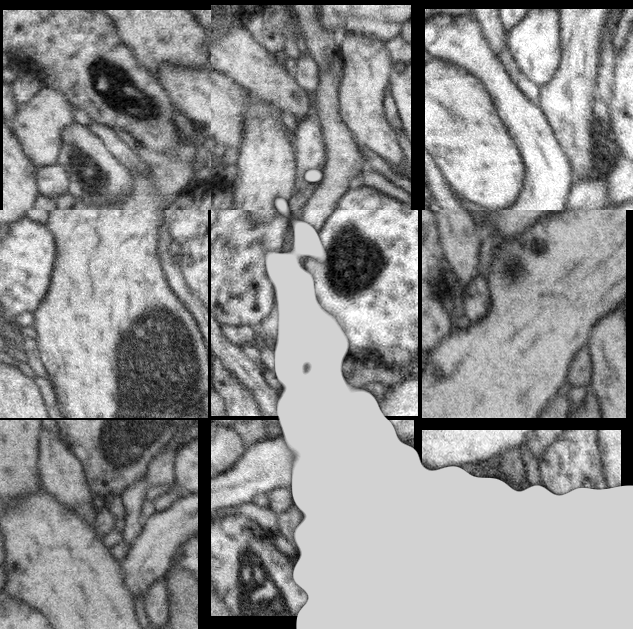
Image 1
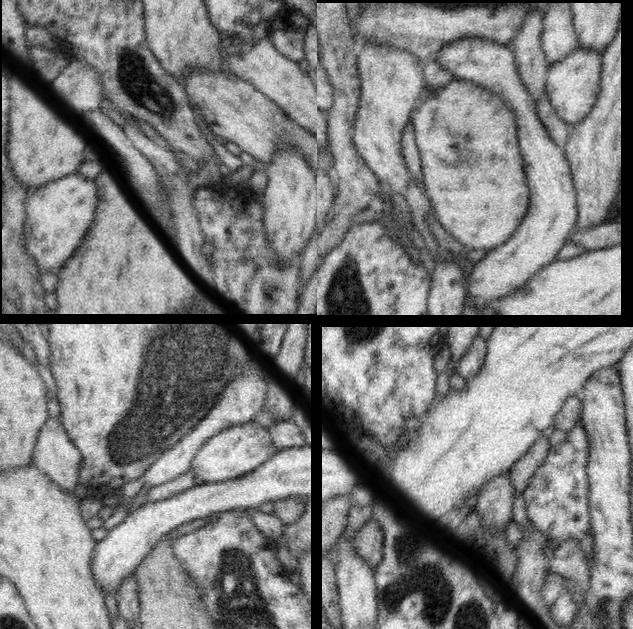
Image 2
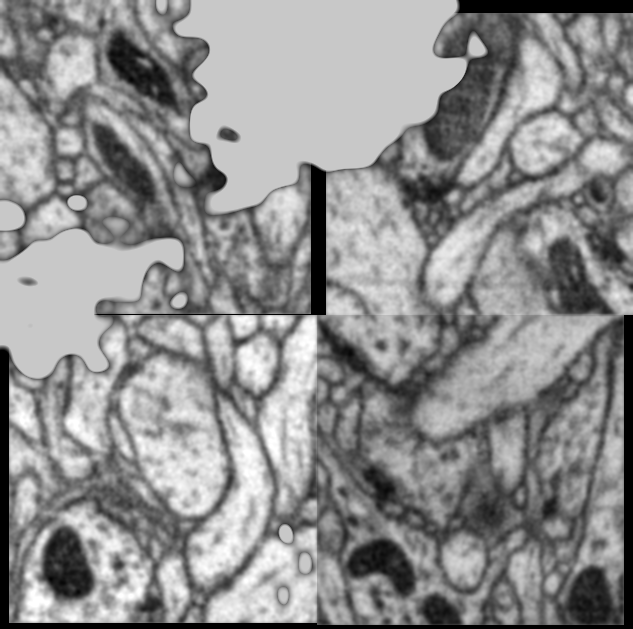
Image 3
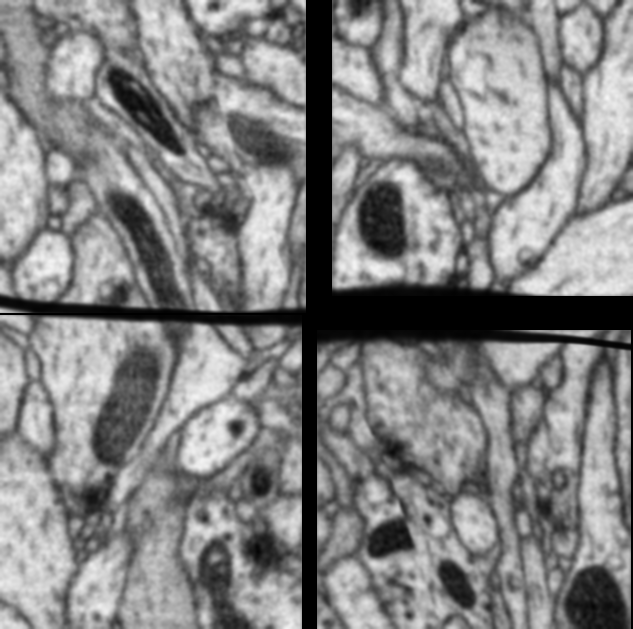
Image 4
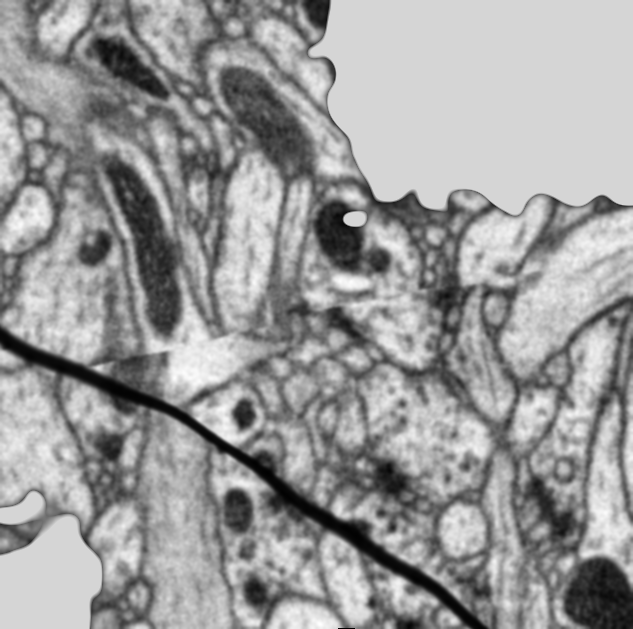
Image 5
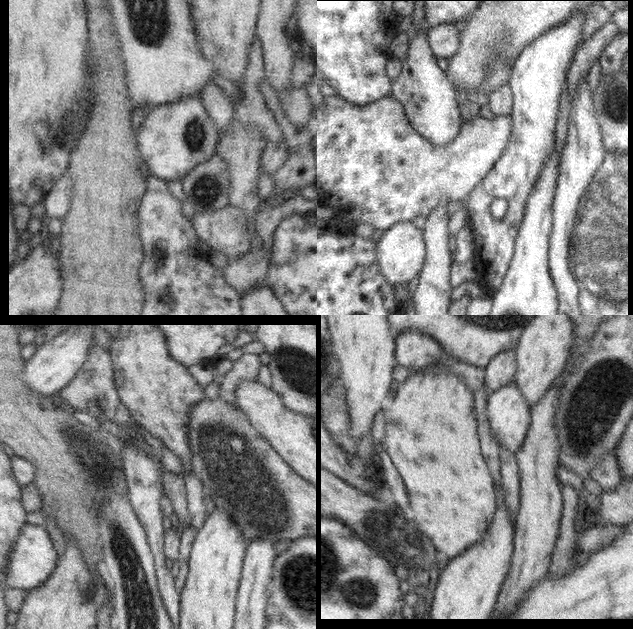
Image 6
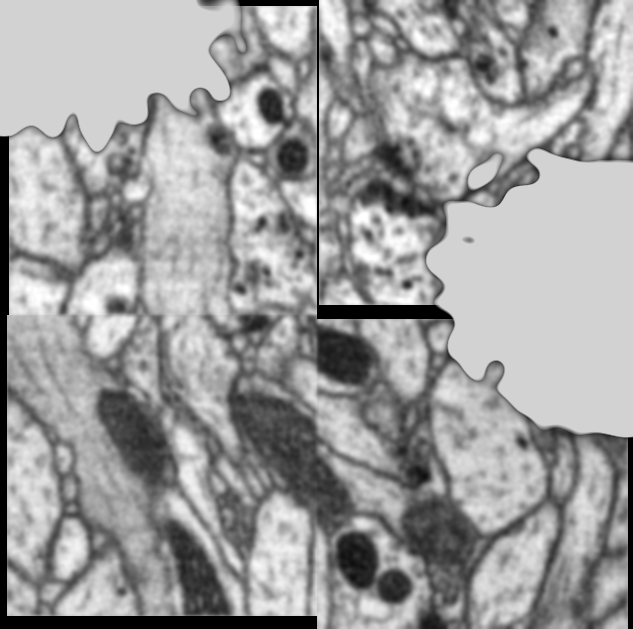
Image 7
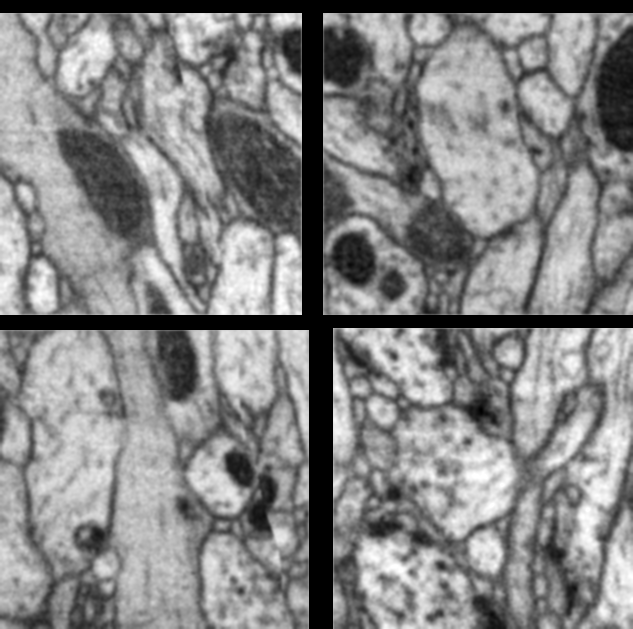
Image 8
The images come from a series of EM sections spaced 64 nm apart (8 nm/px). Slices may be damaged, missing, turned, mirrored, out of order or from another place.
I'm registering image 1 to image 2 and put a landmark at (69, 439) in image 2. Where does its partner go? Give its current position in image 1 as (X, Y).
(63, 445)

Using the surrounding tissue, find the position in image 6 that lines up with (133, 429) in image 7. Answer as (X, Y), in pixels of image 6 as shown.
(90, 451)

